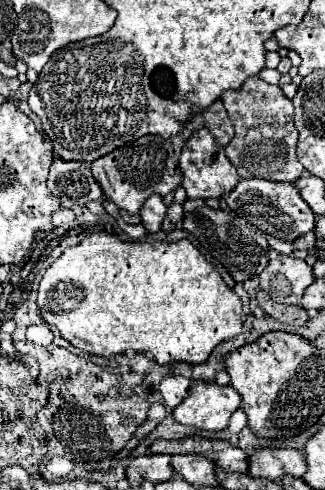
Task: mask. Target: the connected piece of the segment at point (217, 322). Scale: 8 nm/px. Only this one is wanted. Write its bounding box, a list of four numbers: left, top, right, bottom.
[38,232,242,364]

